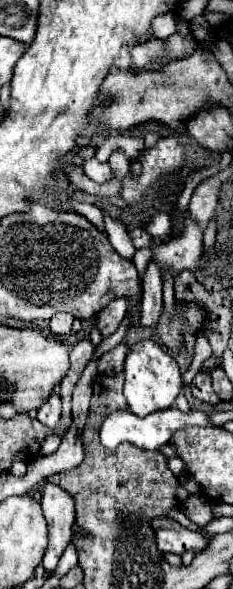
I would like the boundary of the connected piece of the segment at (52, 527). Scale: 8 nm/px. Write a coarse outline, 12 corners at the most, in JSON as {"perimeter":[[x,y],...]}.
{"perimeter":[[52,483],[42,490],[48,547],[42,565],[52,571],[72,537],[72,495]]}

